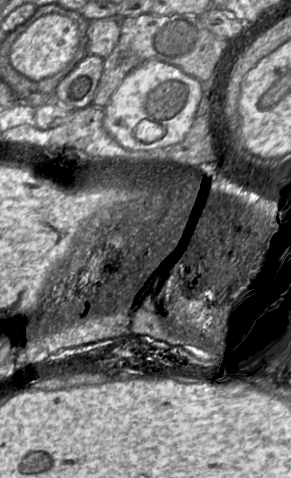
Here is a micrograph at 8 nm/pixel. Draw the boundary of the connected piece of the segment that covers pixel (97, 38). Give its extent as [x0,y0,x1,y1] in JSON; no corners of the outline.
[87,18,120,59]

